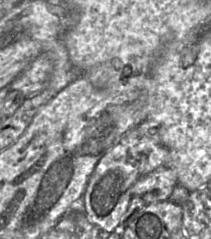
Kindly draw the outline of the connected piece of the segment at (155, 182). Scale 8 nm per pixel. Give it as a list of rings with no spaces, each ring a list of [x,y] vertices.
[[[161,166],[141,176],[131,187],[131,194],[141,196],[146,204],[169,200],[177,184],[176,172],[169,166]]]

